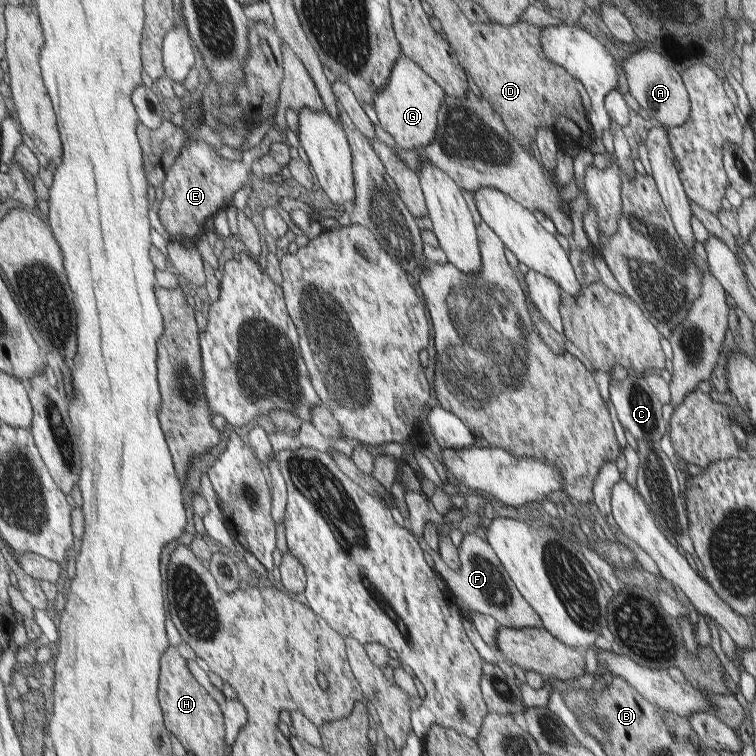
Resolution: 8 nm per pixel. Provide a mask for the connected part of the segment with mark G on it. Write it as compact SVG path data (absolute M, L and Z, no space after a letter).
M405 55L391 67L387 84L373 98L373 110L379 124L393 138L401 150L422 149L433 142L435 136L435 114L446 94L421 67Z

